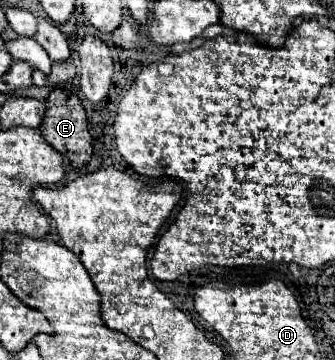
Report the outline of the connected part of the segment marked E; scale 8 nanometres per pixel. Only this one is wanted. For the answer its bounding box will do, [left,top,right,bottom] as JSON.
[41,88,93,168]

